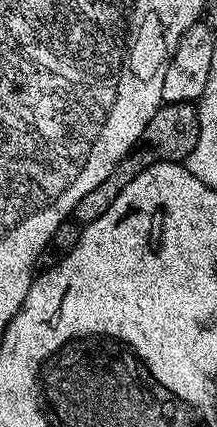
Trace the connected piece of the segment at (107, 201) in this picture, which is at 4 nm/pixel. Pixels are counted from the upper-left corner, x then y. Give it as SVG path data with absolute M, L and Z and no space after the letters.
M182 101L181 103L160 105L159 110L153 115L153 119L149 119L139 142L120 159L117 167L113 167L109 179L97 183L97 187L93 187L93 191L89 191L89 195L85 195L85 199L81 199L81 203L77 203L73 214L74 220L80 226L84 226L101 219L101 215L105 215L105 211L109 211L113 207L113 199L117 199L117 195L121 195L123 188L129 183L133 183L133 179L137 179L137 175L141 175L141 171L151 168L153 163L186 162L193 147L197 147L198 134L199 110L192 102Z

